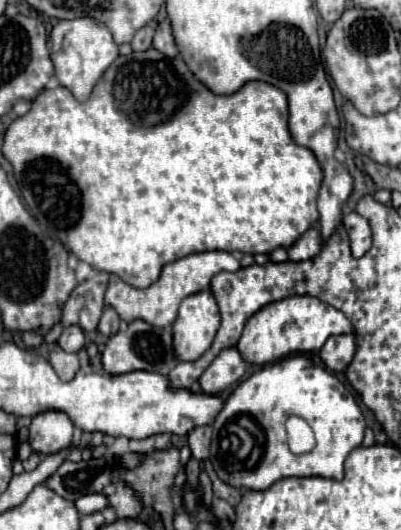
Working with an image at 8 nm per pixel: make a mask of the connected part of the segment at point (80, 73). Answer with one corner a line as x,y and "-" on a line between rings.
93,18
77,20
59,20
51,30
51,60
55,64
55,76
59,82
73,92
79,102
87,102
95,84
101,80
105,70
119,56
117,44
109,28

